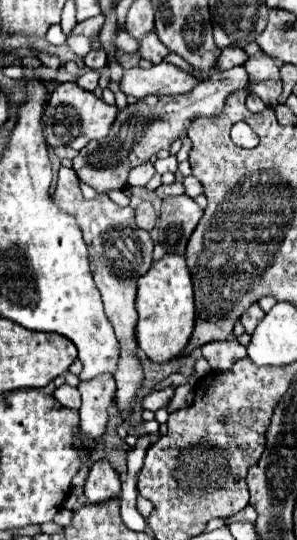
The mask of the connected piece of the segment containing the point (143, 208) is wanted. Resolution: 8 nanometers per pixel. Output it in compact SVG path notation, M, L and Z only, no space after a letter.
M142 202L138 208L136 208L136 224L144 230L152 230L154 224L156 224L156 212L152 208L150 202Z

